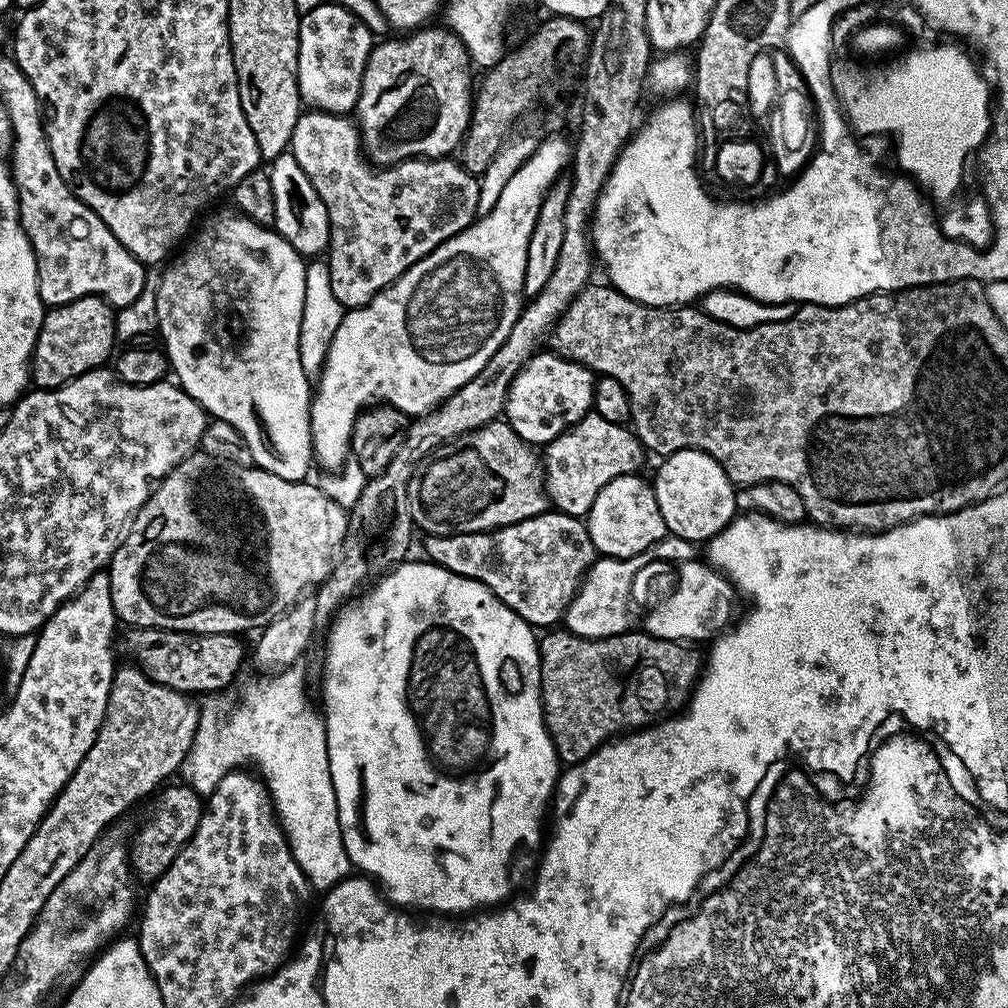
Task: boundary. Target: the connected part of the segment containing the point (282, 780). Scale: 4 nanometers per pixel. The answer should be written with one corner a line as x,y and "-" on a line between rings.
300,666
286,668
283,672
260,679
264,680
245,690
240,705
225,720
216,720
216,712
212,708
205,707
201,711
196,737
188,751
188,759
182,765
182,776
189,788
193,788
200,797
207,798
228,772
243,765
240,764
243,760
257,764
260,767
258,775
272,795
272,807
276,810
284,837
292,847
293,858
308,875
309,885
315,891
317,888
317,893
323,894
334,885
347,880
353,871
350,858
344,849
344,839
338,822
338,802
334,798
334,782
330,778
324,717
317,709
315,712
308,701
308,688
304,685
304,672

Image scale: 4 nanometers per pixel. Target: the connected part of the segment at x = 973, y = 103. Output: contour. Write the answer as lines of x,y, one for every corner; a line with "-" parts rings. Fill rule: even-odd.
935,43
930,47
930,52
914,54
906,62
882,72
866,72
861,63
844,56
831,59
830,64
832,92
851,131
861,137
888,133
900,135
896,150
899,169
913,176
927,195
940,204
950,201
957,194
962,184
966,158
983,147
991,132
992,117
992,88
989,81
987,84
966,51
954,45
957,43
948,43
952,44

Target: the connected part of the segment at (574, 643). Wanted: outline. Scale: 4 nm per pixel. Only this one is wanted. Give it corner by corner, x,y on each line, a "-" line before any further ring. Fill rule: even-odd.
552,630
544,635
541,635
538,640
540,646
540,701
544,704
544,725
548,727
548,733
556,747
556,757
560,759
561,765
564,766
580,764
590,754
598,751
603,744
607,744
609,740
619,737
629,730
639,730
657,723
661,719
662,713
660,711
663,708
672,708
668,710
683,709
687,705
692,689
702,671
701,653
699,656
698,653
691,652
688,649
691,647
685,646
683,643
674,640
663,640
657,636
649,636
643,630
637,630
637,632
629,630
617,636
607,636
601,640
582,638
567,630

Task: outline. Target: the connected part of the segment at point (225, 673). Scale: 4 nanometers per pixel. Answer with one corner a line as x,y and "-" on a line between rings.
132,628
124,636
124,648
133,656
135,667
142,669
150,679
185,694
196,692
220,692
240,672
240,663
244,660
244,644
239,635
223,632
206,634
205,632
175,632
165,628

